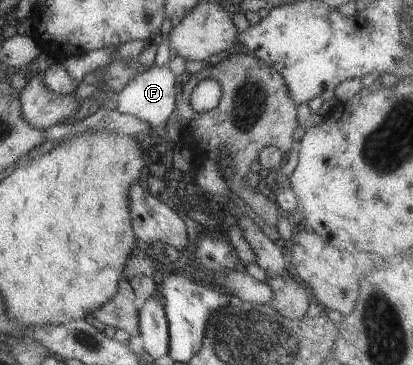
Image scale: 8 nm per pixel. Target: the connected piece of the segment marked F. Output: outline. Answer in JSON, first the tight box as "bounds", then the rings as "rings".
{"bounds":[113,64,175,145],"rings":[[[165,64],[160,68],[141,71],[120,91],[114,93],[113,98],[117,101],[114,112],[125,114],[125,116],[133,115],[141,121],[148,122],[158,136],[169,145],[169,141],[165,139],[164,128],[168,116],[174,110],[175,84],[175,76]]]}

